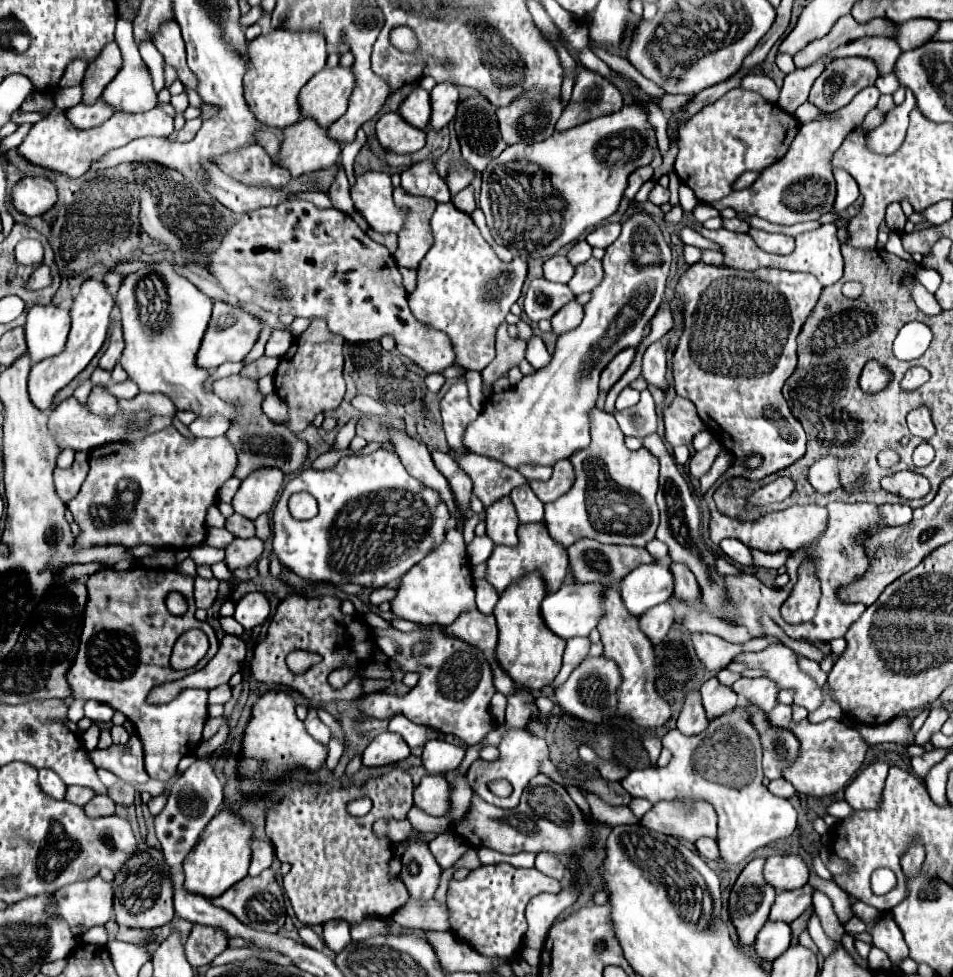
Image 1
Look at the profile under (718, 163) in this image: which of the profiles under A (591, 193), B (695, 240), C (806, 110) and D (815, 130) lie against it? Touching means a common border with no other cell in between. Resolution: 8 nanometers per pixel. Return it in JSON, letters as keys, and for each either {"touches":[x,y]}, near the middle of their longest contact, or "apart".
{"A":"apart","B":"apart","C":{"touches":[796,119]},"D":{"touches":[785,153]}}

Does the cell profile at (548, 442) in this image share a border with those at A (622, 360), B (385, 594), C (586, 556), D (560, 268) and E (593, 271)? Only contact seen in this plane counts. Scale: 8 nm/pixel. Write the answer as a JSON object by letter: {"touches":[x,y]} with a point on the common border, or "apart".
{"A":{"touches":[610,362]},"B":"apart","C":"apart","D":"apart","E":{"touches":[603,275]}}

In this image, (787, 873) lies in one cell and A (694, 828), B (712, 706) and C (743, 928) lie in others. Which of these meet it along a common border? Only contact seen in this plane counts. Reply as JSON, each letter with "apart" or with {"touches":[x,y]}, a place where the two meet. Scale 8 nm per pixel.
{"A":"apart","B":"apart","C":{"touches":[765,876]}}

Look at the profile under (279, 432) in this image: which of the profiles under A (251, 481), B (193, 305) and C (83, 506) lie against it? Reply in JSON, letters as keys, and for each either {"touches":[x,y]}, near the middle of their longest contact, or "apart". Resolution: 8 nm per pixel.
{"A":{"touches":[266,467]},"B":{"touches":[228,400]},"C":{"touches":[236,452]}}

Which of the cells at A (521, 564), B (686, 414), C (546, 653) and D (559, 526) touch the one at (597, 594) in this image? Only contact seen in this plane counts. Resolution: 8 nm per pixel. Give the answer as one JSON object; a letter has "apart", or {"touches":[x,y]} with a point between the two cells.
{"A":{"touches":[558,588]},"B":"apart","C":{"touches":[545,623]},"D":"apart"}

